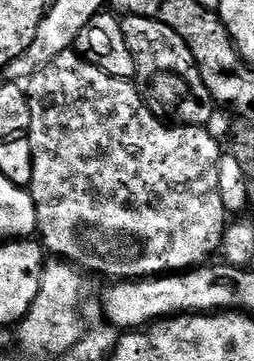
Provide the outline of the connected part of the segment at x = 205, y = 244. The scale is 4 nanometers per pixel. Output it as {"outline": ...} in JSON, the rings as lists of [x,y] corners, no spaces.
{"outline":[[[74,49],[66,50],[50,64],[42,66],[36,74],[31,75],[25,89],[31,109],[31,127],[27,129],[25,137],[30,140],[33,148],[33,180],[29,193],[37,212],[38,237],[50,253],[51,250],[55,253],[52,255],[56,259],[70,262],[72,266],[82,268],[92,275],[104,274],[111,278],[107,280],[138,280],[172,272],[186,272],[204,265],[210,259],[207,258],[210,254],[220,253],[223,233],[229,225],[229,215],[221,200],[219,187],[219,162],[223,159],[224,151],[219,150],[218,140],[207,131],[206,125],[168,124],[147,107],[140,87],[134,81],[114,78],[101,72],[101,68],[93,68],[93,64],[86,62]]]}

